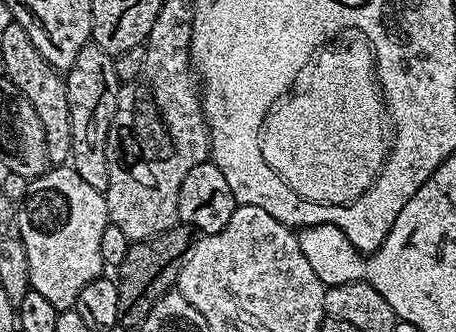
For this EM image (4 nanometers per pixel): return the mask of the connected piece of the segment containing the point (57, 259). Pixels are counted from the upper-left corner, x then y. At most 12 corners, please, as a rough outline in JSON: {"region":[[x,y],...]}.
{"region":[[73,167],[18,209],[30,288],[60,311],[103,276],[105,193]]}

